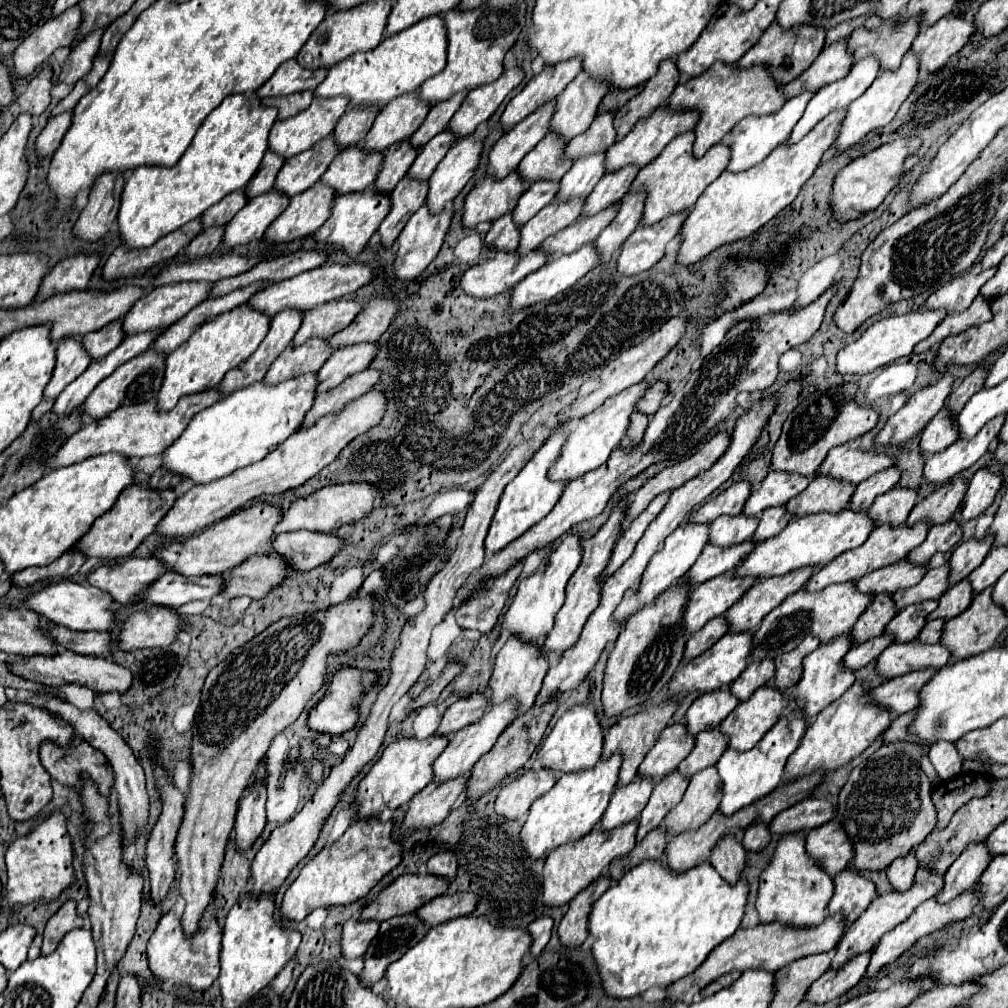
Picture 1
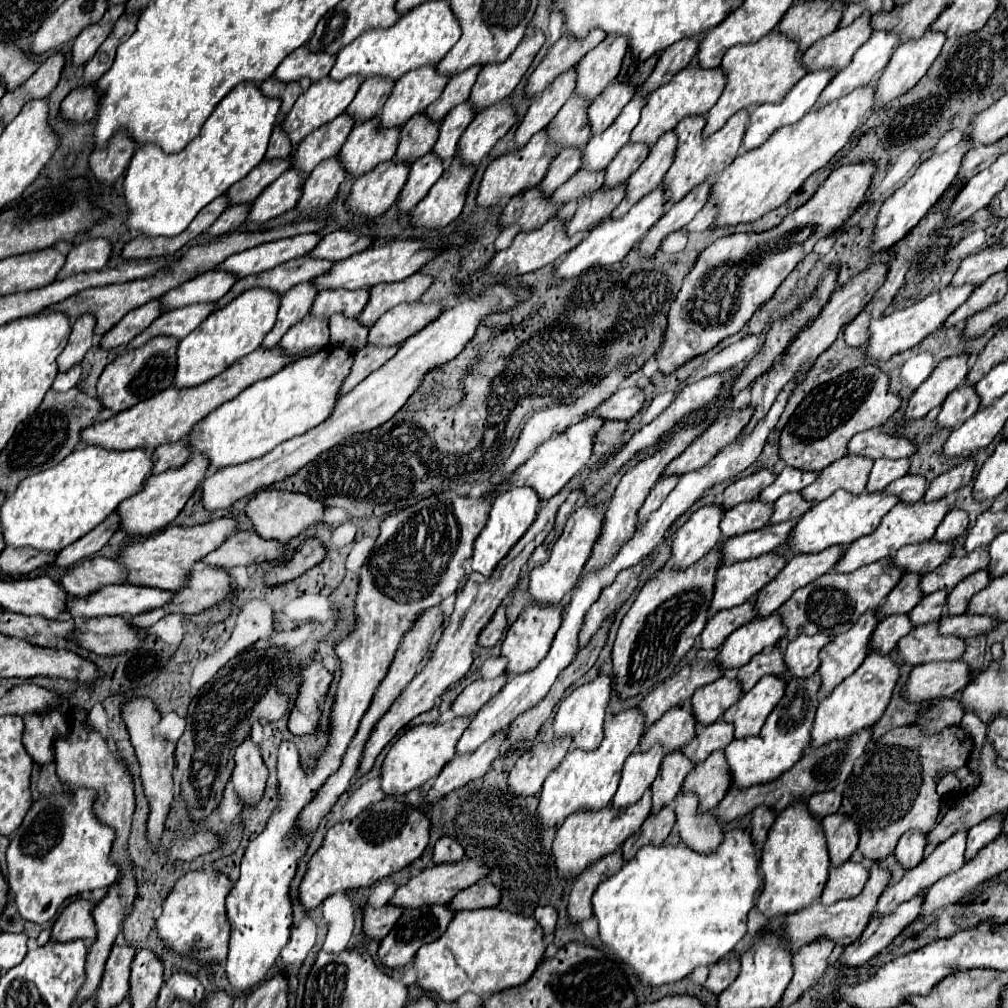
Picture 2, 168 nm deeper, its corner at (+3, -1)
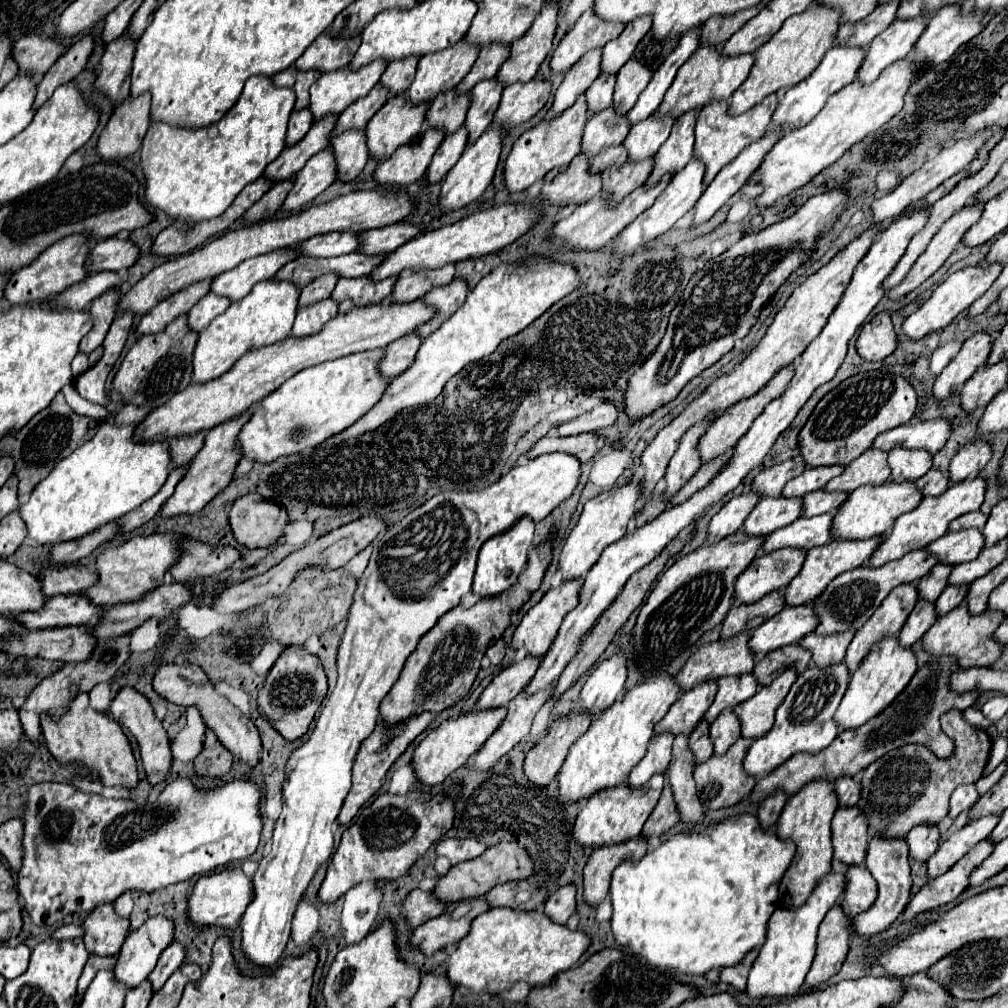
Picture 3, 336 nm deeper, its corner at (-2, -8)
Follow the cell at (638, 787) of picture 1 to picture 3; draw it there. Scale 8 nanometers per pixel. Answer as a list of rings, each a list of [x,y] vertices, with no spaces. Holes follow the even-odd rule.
[[[662,734],[650,740],[646,756],[636,764],[636,768],[630,772],[628,786],[630,788],[640,788],[644,786],[654,774],[664,772],[672,760],[672,742],[674,736]]]

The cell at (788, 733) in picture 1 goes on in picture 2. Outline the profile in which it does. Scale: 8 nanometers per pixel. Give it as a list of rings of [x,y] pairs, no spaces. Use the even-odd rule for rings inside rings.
[[[817,673],[813,677],[801,677],[801,679],[793,677],[787,683],[783,699],[769,713],[761,733],[757,737],[733,739],[725,747],[725,755],[731,765],[735,787],[745,789],[751,785],[773,781],[803,757],[805,749],[811,743],[811,727],[813,727],[815,711],[821,697],[819,689],[821,689],[821,677]]]

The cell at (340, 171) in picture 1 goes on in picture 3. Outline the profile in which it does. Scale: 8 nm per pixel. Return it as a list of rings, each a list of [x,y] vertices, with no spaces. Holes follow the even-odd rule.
[[[408,94],[388,98],[386,104],[374,114],[374,118],[366,126],[366,144],[370,156],[378,162],[384,162],[386,156],[392,156],[398,146],[414,142],[422,132],[424,114],[426,114],[426,104],[412,104]]]

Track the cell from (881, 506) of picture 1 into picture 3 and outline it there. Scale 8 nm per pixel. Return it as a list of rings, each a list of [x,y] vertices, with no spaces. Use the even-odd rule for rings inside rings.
[[[928,470],[922,478],[918,478],[916,488],[922,492],[922,496],[938,496],[944,490],[948,490],[948,476],[944,476],[940,470]]]

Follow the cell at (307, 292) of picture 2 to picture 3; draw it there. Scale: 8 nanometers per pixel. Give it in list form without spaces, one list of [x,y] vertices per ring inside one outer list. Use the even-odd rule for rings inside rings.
[[[326,274],[326,276],[320,276],[318,280],[314,280],[312,284],[304,286],[300,290],[298,308],[308,308],[310,304],[316,304],[316,302],[320,302],[324,298],[330,298],[336,282],[338,282],[338,276],[336,274]]]

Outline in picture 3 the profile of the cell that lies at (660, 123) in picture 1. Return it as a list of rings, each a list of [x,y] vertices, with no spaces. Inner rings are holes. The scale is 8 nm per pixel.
[[[702,46],[698,48],[690,60],[678,70],[672,86],[668,88],[668,92],[664,94],[664,100],[660,104],[660,108],[656,110],[656,118],[662,116],[672,116],[672,118],[680,118],[682,114],[690,112],[690,110],[698,110],[704,108],[706,104],[710,104],[712,100],[728,100],[734,90],[746,80],[750,68],[752,68],[752,54],[740,54],[740,56],[722,56],[718,48],[708,48]]]

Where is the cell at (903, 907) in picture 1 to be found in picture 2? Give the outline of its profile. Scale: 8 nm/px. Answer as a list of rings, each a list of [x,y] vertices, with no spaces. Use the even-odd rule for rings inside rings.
[[[959,829],[957,833],[953,833],[953,837],[949,837],[949,841],[939,843],[939,845],[933,849],[933,853],[927,855],[917,867],[909,869],[899,883],[889,885],[889,887],[885,889],[885,893],[881,895],[881,899],[879,899],[879,903],[877,903],[879,915],[891,913],[893,909],[897,909],[897,905],[909,901],[911,897],[915,897],[915,895],[921,893],[923,889],[929,889],[929,887],[931,887],[935,881],[939,881],[941,877],[945,877],[945,875],[961,869],[963,863],[965,863],[965,843],[967,843],[967,829]]]

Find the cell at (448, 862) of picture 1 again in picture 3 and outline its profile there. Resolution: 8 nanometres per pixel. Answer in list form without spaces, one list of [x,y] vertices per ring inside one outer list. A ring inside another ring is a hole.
[[[442,840],[436,848],[438,856],[446,856],[452,864],[460,864],[464,860],[472,860],[486,850],[484,844],[476,840]]]

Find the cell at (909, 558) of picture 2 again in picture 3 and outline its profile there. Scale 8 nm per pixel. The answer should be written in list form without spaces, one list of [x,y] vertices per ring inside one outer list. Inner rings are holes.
[[[976,528],[960,530],[960,532],[948,532],[940,540],[930,542],[924,550],[926,554],[938,556],[940,564],[956,566],[962,562],[974,560],[984,546],[984,536]]]

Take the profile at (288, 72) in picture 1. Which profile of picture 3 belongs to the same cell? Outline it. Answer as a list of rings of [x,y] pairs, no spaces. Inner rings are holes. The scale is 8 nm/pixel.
[[[324,32],[294,62],[294,66],[298,70],[318,70],[318,72],[340,70],[352,60],[354,52],[358,50],[358,44],[360,44],[360,36],[350,40],[334,40]]]

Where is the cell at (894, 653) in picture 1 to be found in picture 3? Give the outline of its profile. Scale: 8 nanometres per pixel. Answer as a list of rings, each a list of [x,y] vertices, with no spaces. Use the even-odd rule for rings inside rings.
[[[962,602],[958,608],[954,608],[954,612],[948,612],[946,616],[938,618],[932,624],[932,628],[922,636],[922,648],[934,658],[942,658],[942,656],[956,658],[960,668],[990,666],[1002,652],[1002,644],[998,644],[992,638],[992,634],[1002,618],[1004,618],[1002,612],[986,612],[980,616],[970,616],[966,602]]]

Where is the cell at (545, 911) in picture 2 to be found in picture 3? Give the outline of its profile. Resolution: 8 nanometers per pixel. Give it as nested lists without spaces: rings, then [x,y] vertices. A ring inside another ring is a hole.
[[[572,884],[556,890],[544,904],[544,914],[556,924],[566,924],[566,920],[574,914],[574,910],[576,910],[576,888]]]

